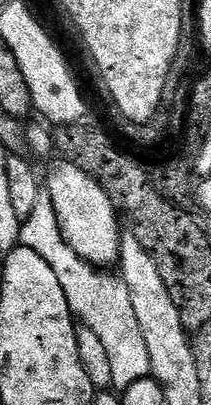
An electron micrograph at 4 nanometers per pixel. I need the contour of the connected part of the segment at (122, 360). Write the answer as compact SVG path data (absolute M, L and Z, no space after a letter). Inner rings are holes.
M88 263L84 270L80 270L80 274L53 273L51 278L57 285L57 292L63 292L71 315L88 328L94 324L94 334L100 340L108 358L112 382L121 387L123 382L147 377L151 373L152 357L133 308L129 287L119 275L108 273L110 272L92 267Z

